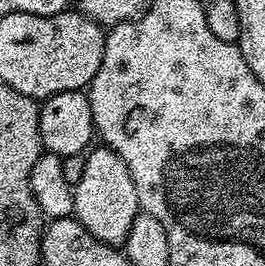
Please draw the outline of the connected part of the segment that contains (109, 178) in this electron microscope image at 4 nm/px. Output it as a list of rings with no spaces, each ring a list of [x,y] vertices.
[[[107,147],[99,148],[93,148],[87,154],[82,179],[78,179],[73,188],[74,216],[82,223],[82,227],[86,227],[86,231],[90,231],[90,235],[94,235],[94,239],[120,247],[128,238],[137,213],[141,212],[138,191],[134,191],[134,179],[130,179],[130,171],[118,154]]]

